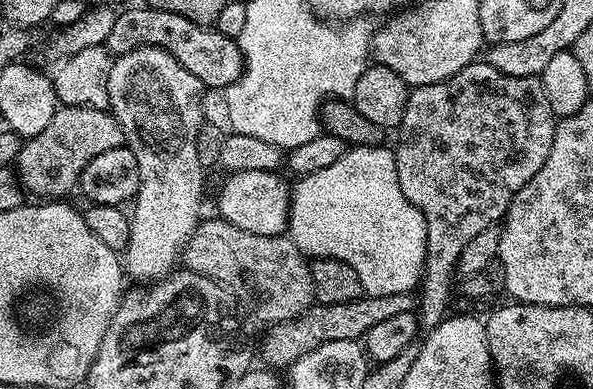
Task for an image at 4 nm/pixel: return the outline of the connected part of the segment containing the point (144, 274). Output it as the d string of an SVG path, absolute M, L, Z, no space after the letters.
M139 45L114 60L111 79L107 79L107 91L109 109L119 123L124 144L131 155L135 155L135 163L139 163L139 187L131 205L131 239L123 254L123 269L137 283L160 281L178 268L186 243L203 220L201 196L205 193L206 170L199 159L197 136L203 124L201 112L205 109L207 90L205 84L184 69L166 49Z

